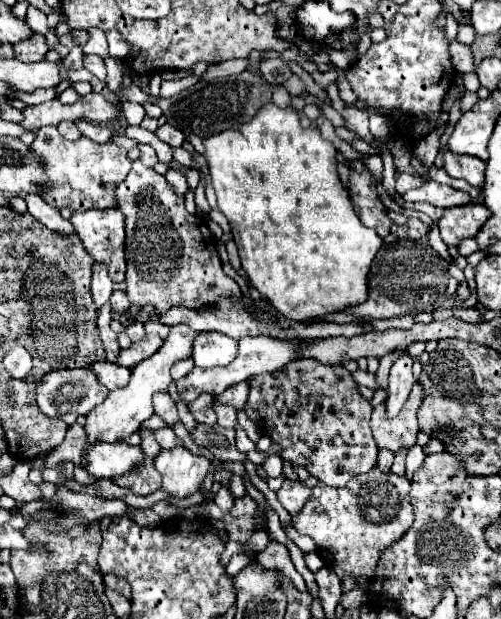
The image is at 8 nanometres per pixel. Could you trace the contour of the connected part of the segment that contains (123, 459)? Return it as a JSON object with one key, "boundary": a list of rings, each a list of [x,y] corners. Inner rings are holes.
{"boundary":[[[122,441],[116,443],[94,443],[86,451],[86,471],[96,479],[112,479],[124,475],[134,469],[142,461],[142,449],[126,445]]]}

